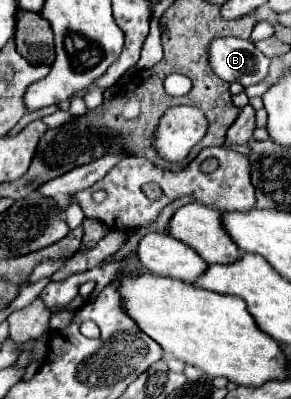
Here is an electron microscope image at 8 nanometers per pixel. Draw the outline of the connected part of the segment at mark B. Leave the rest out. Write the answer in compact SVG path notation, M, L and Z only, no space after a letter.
M225 36L209 44L209 66L225 82L239 82L243 86L257 84L267 76L269 58L261 54L253 42Z

